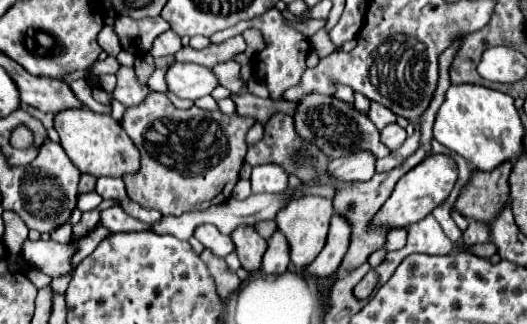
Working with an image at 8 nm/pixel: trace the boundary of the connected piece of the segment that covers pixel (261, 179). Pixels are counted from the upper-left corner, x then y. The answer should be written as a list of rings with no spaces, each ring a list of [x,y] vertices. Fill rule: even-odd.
[[[260,165],[252,169],[252,193],[284,193],[288,189],[288,175],[282,167]]]

